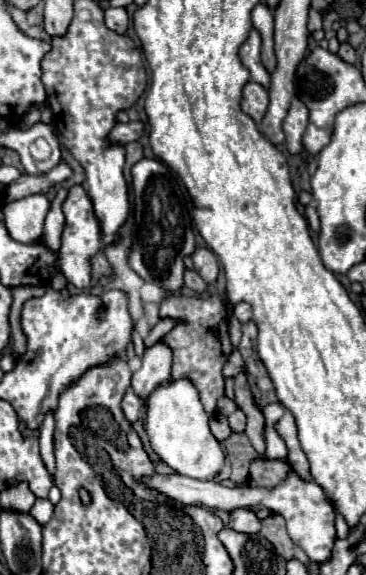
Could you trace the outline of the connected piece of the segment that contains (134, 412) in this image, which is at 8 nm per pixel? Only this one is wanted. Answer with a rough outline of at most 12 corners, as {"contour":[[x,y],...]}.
{"contour":[[128,390],[122,400],[124,416],[130,422],[140,420],[142,400]]}

